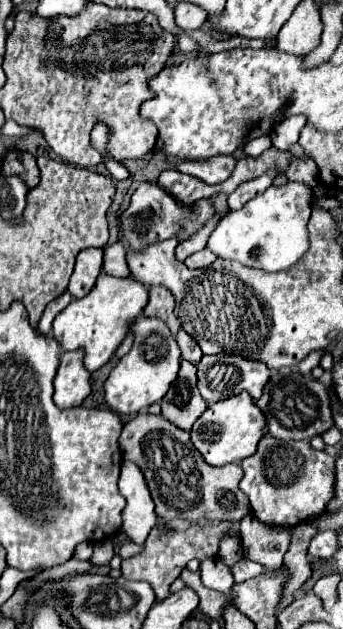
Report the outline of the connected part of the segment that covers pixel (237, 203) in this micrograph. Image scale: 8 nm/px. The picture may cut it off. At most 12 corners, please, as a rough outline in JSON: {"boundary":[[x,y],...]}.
{"boundary":[[275,171],[245,181],[229,195],[229,209],[241,209],[271,185]]}

